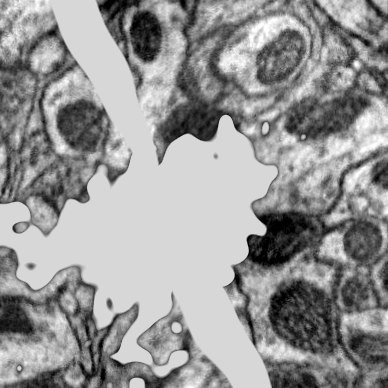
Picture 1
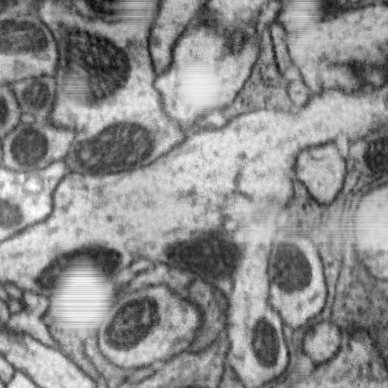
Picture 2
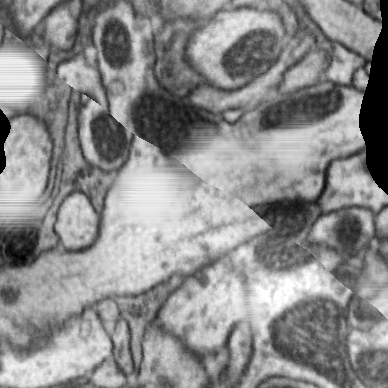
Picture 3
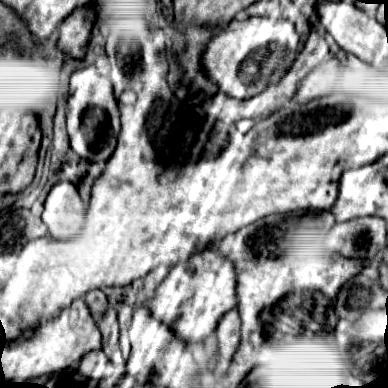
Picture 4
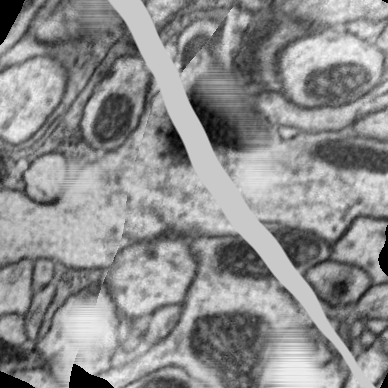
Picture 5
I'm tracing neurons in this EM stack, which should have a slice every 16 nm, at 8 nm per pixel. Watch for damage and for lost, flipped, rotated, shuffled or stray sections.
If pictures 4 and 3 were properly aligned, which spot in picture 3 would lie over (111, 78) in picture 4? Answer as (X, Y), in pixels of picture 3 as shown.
(99, 68)

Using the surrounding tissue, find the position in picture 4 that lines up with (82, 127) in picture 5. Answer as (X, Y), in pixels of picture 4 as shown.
(74, 148)

